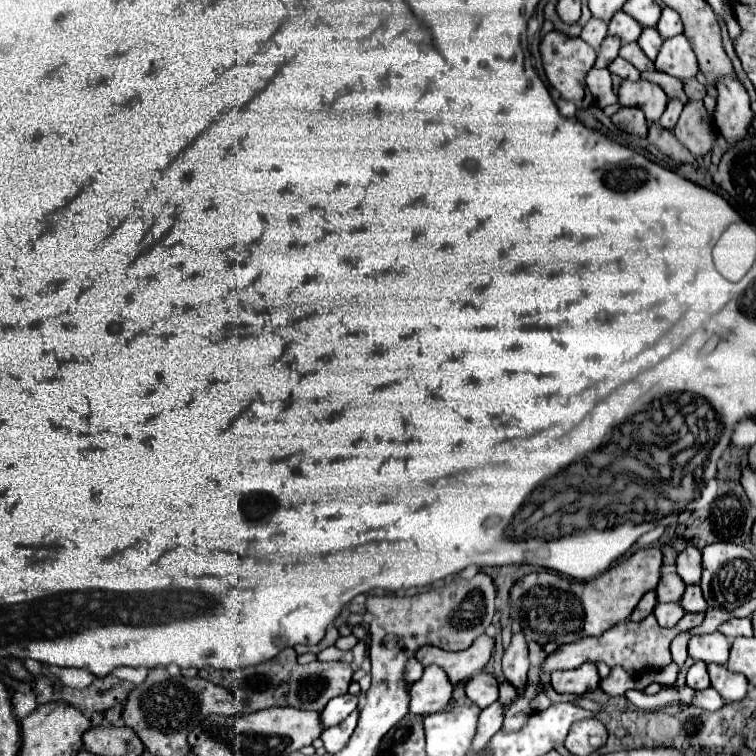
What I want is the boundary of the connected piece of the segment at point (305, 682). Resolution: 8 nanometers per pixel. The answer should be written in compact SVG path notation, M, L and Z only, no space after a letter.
M285 648L279 652L273 660L247 666L239 674L229 672L229 670L213 670L213 668L203 668L199 670L201 678L207 678L209 682L217 686L225 686L241 704L245 704L247 712L263 710L263 708L273 708L273 706L291 706L299 710L317 710L321 712L325 704L341 694L347 694L347 688L351 684L353 668L347 662L311 662L301 666L297 662L297 654L293 648Z

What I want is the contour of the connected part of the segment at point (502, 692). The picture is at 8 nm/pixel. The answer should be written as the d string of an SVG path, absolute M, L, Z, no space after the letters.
M501 678L501 680L499 680L499 700L503 702L505 708L507 708L507 704L511 702L511 698L515 698L515 694L517 694L517 690L515 690L505 678Z

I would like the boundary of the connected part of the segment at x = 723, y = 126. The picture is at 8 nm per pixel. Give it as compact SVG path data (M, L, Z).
M721 80L717 82L717 110L715 126L729 146L747 136L747 128L753 122L755 112L749 106L749 96L739 80Z

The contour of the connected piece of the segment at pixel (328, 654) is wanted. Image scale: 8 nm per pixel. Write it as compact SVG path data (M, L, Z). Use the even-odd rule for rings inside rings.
M331 646L331 648L321 650L321 652L317 654L317 658L319 658L320 661L336 661L341 660L345 654L347 654L347 652L343 652L343 650Z

